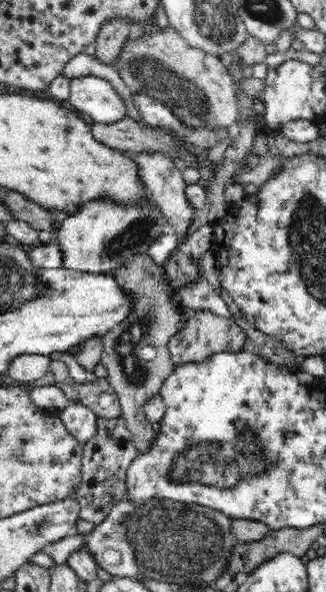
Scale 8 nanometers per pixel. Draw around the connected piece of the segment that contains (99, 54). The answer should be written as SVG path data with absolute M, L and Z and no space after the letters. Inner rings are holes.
M120 17L106 19L98 34L94 57L106 65L114 65L128 39L130 28L131 25L128 20L123 20Z

